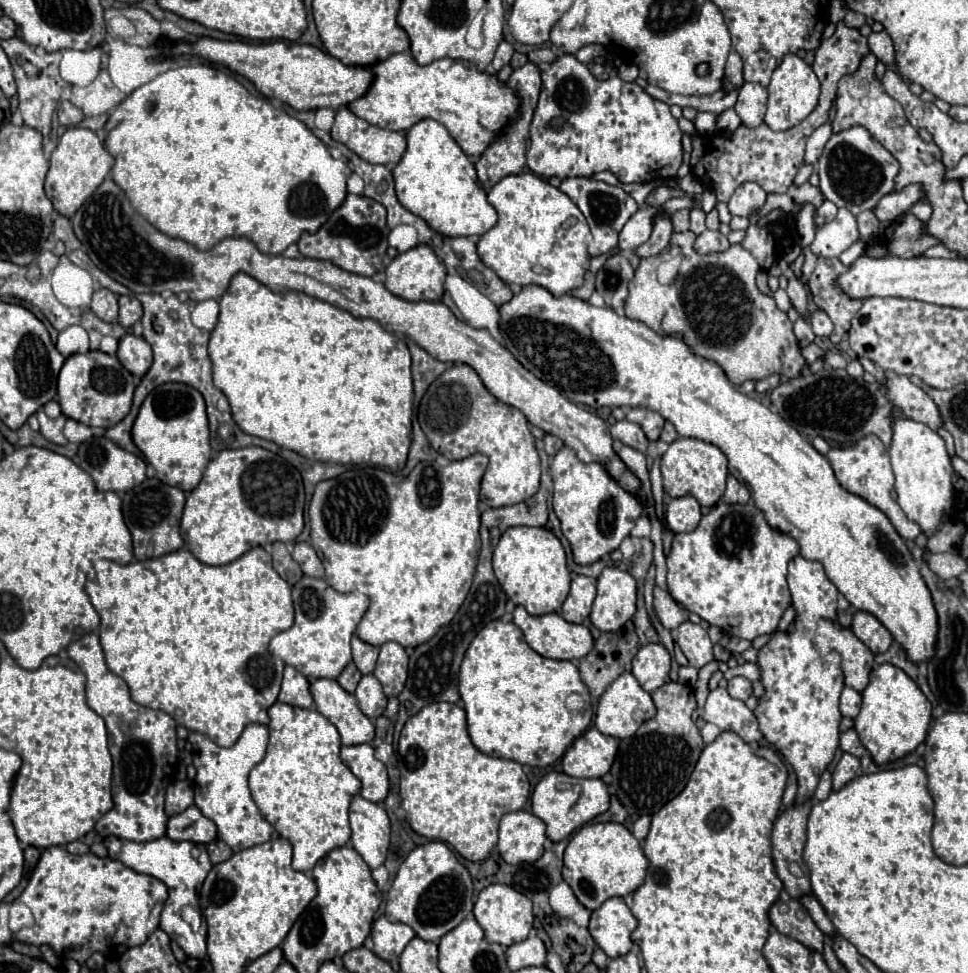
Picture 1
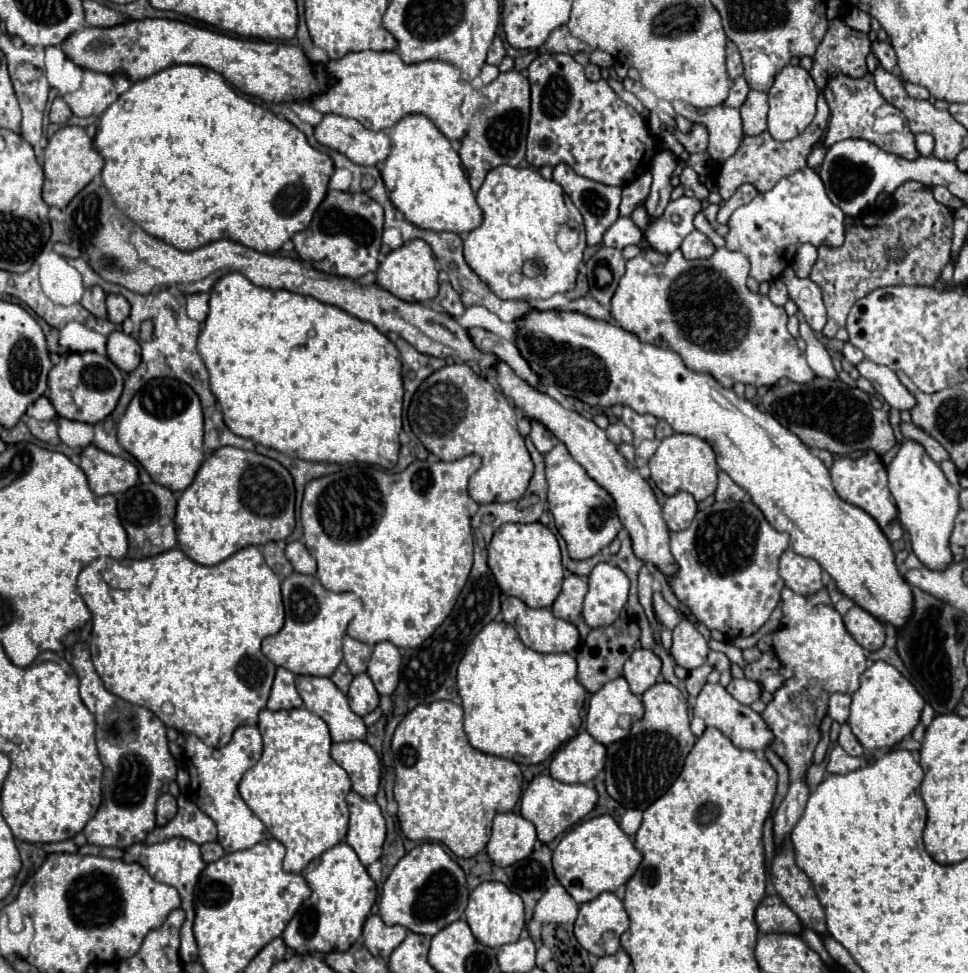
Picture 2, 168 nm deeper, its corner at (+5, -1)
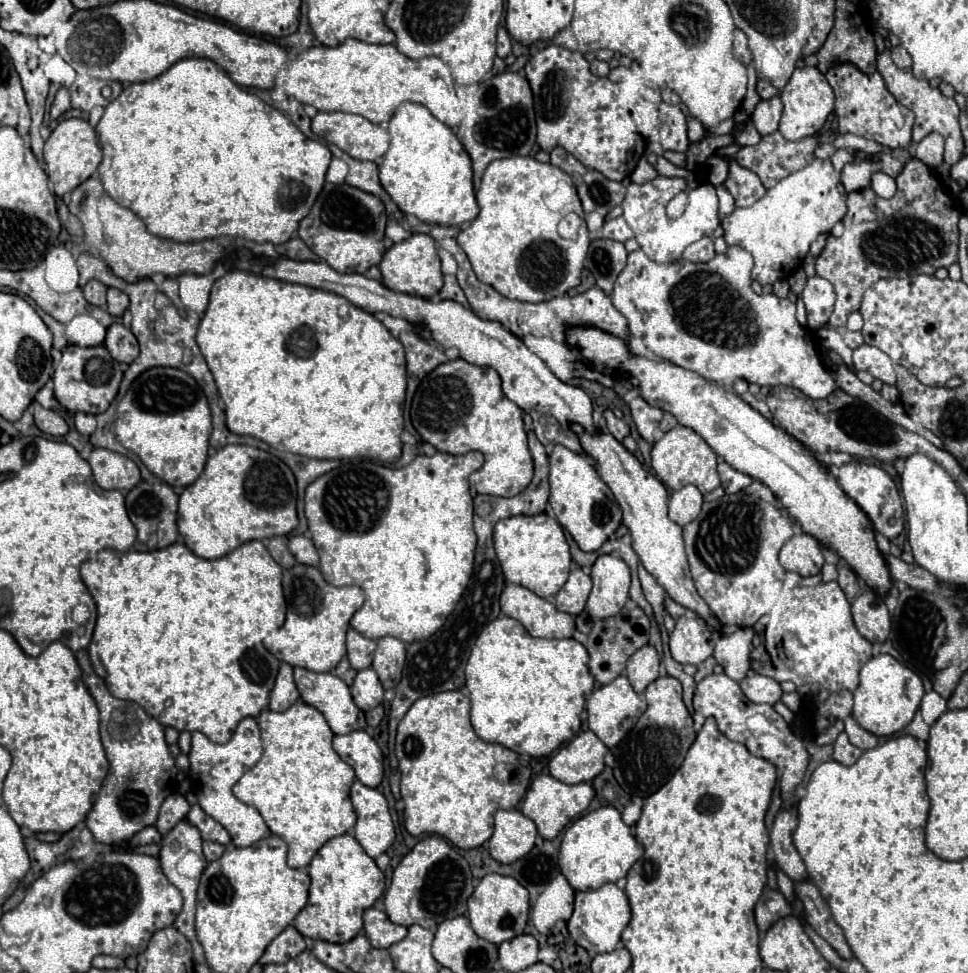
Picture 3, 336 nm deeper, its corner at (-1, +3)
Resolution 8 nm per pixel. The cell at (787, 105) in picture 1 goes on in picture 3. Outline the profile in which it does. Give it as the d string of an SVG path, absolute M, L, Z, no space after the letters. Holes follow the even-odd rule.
M796 68L788 84L780 92L780 98L784 104L784 112L778 130L786 140L800 140L804 136L816 134L826 122L826 116L834 110L834 92L818 68Z

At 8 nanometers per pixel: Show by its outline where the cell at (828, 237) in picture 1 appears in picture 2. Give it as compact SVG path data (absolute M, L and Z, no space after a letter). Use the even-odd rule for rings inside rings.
M802 168L796 174L782 178L772 190L760 192L752 202L740 206L730 216L728 228L730 230L724 236L726 248L738 250L750 260L752 278L756 278L758 282L772 282L772 280L776 280L778 272L782 272L790 264L790 260L796 254L796 250L800 248L800 244L810 242L814 246L820 246L820 244L828 244L832 248L840 246L844 242L844 212L836 204L832 204L832 200L828 198L818 172L812 168Z

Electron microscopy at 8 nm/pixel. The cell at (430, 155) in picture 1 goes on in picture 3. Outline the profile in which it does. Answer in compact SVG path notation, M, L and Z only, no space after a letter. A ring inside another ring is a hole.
M406 102L396 108L390 126L390 148L384 154L384 162L380 164L380 182L390 198L398 204L404 214L412 214L422 222L442 224L442 226L460 226L464 222L472 222L478 216L478 202L474 196L474 182L472 182L472 164L470 156L454 136L454 132L436 120L430 110L422 104Z

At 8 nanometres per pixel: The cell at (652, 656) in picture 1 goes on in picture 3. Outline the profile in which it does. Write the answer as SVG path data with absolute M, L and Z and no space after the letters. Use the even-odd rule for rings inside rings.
M646 644L630 656L626 676L632 684L632 688L640 694L646 690L646 686L650 682L654 682L658 678L658 670L660 670L660 656L654 646Z

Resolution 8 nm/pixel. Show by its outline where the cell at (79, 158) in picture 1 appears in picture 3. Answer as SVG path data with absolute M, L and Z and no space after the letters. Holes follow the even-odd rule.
M82 118L62 120L54 128L50 138L46 140L44 160L46 160L46 168L48 168L48 178L50 178L52 186L54 186L54 194L64 196L64 194L72 192L82 182L86 182L98 170L98 166L102 162L102 148L100 148L100 144L96 140L94 128Z

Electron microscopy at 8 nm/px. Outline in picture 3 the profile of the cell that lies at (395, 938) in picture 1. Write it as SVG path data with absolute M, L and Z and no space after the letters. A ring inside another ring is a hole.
M368 908L364 912L364 932L374 948L390 948L406 936L408 928L390 922L382 910Z

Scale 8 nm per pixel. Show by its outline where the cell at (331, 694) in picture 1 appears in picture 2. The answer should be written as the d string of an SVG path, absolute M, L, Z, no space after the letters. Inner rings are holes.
M296 676L296 688L304 700L304 708L318 714L328 724L332 742L366 738L366 726L362 718L350 710L348 698L330 678Z

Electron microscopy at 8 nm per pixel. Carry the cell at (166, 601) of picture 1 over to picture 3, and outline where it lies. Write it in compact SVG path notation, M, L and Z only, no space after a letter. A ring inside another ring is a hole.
M258 540L246 542L246 544L238 546L236 550L232 550L230 554L226 554L222 558L216 558L216 560L200 558L180 542L176 542L168 548L162 548L162 550L152 550L152 552L132 550L132 552L122 552L120 554L118 550L102 550L102 552L98 552L98 556L94 560L88 560L88 562L82 564L80 574L82 574L82 580L84 580L84 584L88 586L92 598L94 598L97 608L94 640L88 646L88 654L90 654L90 660L92 660L92 666L94 666L96 674L100 678L104 678L104 682L106 682L112 696L124 698L124 700L134 700L152 718L156 718L160 724L172 726L178 732L198 730L198 732L206 734L216 744L228 742L232 738L232 734L236 732L236 726L242 718L248 718L248 716L256 718L264 708L268 708L268 698L270 698L280 662L264 648L262 640L272 630L278 630L284 624L286 600L284 600L284 592L282 592L282 568L274 562L274 558L268 554L268 550L262 542L258 542Z

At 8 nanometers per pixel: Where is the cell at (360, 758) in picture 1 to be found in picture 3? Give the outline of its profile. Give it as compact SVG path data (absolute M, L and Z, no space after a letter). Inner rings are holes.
M364 730L344 736L334 736L334 750L338 756L352 764L356 778L368 788L376 788L384 776L383 755L380 746Z

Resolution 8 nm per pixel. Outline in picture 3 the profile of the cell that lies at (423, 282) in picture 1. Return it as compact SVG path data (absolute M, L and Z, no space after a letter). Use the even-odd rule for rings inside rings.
M412 234L412 238L394 244L390 250L386 250L382 262L380 262L382 282L386 288L394 292L404 292L420 298L430 298L440 292L442 288L442 270L440 270L440 258L434 240L430 240L428 234Z

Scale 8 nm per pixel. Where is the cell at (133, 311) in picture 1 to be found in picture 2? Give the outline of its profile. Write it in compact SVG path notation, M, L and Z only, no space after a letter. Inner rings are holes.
M108 294L106 296L106 310L108 310L108 320L110 322L122 324L130 314L130 304L120 294Z

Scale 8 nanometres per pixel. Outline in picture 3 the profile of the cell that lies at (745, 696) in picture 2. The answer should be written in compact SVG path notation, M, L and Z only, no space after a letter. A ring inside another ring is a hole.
M746 676L744 680L740 680L740 688L742 692L752 700L752 702L764 702L764 704L774 704L780 700L782 690L780 684L768 676Z

